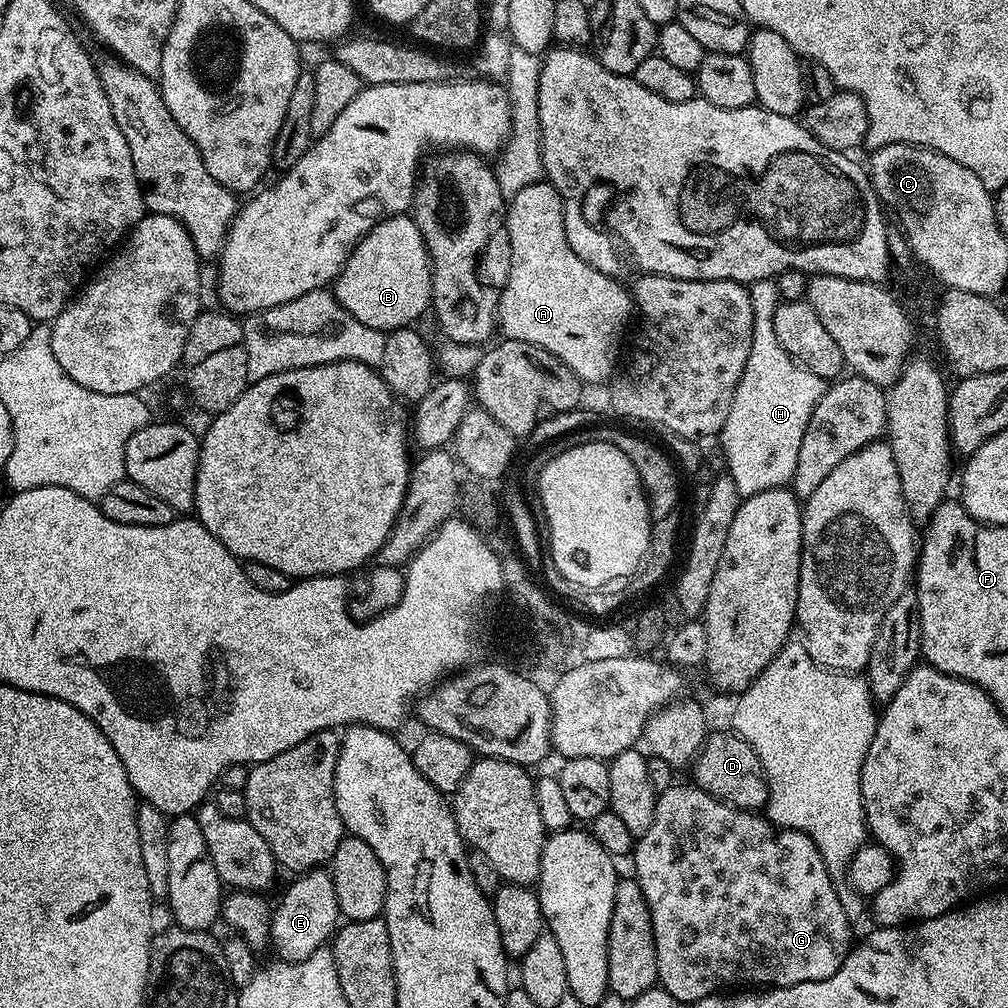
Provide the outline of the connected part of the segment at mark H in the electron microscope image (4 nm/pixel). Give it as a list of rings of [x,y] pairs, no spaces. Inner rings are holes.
[[[775,279],[756,280],[747,285],[747,289],[750,306],[754,310],[754,338],[750,346],[750,358],[746,358],[746,370],[734,390],[734,402],[730,402],[730,414],[726,414],[726,422],[718,434],[724,448],[726,475],[734,482],[734,486],[738,486],[741,498],[753,496],[762,490],[791,485],[794,466],[798,466],[798,446],[802,446],[802,434],[806,434],[806,426],[810,426],[810,414],[814,414],[814,406],[818,406],[826,387],[826,381],[818,378],[818,374],[810,374],[810,370],[782,350],[778,334],[774,334],[774,310],[778,310],[782,302]]]

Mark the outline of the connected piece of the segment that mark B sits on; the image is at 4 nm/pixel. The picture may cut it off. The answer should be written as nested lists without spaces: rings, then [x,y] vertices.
[[[408,214],[387,216],[382,222],[375,224],[356,243],[356,249],[344,263],[344,269],[334,281],[334,295],[346,310],[350,310],[350,314],[354,314],[354,318],[358,318],[358,322],[366,322],[366,326],[374,326],[382,333],[387,334],[393,328],[415,325],[415,320],[424,311],[429,311],[432,302],[432,260],[415,219]]]

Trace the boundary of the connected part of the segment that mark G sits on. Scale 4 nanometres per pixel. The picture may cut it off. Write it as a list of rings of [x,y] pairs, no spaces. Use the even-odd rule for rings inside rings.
[[[673,783],[672,787],[657,795],[654,822],[650,822],[650,830],[646,830],[646,834],[642,834],[634,844],[634,861],[636,860],[634,879],[640,883],[640,889],[646,898],[646,906],[650,906],[650,922],[654,930],[656,947],[656,979],[659,987],[665,988],[674,998],[689,1004],[721,990],[731,989],[728,988],[731,984],[789,988],[798,982],[818,982],[833,976],[854,947],[854,939],[852,940],[854,924],[846,916],[841,902],[838,902],[835,883],[826,870],[826,862],[818,846],[814,846],[814,842],[804,832],[793,828],[777,828],[763,815],[744,812],[741,808],[732,808],[721,800],[715,800],[710,793],[702,791],[701,788],[688,784]]]

